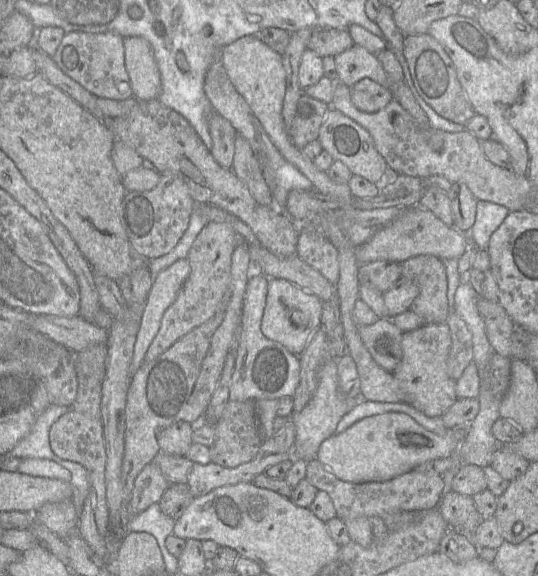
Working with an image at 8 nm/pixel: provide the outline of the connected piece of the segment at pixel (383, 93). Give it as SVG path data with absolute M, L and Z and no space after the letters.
M362 79L350 89L353 105L362 112L375 113L393 100L390 90L371 79Z

